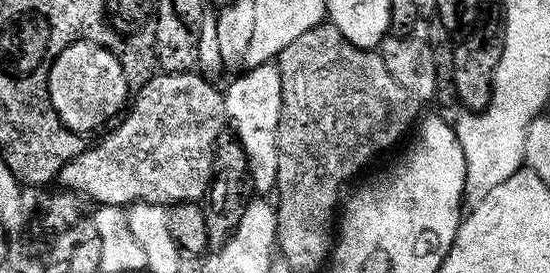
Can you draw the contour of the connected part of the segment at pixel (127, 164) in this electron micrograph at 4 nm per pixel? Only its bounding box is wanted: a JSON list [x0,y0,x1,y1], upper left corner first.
[59,71,226,208]

